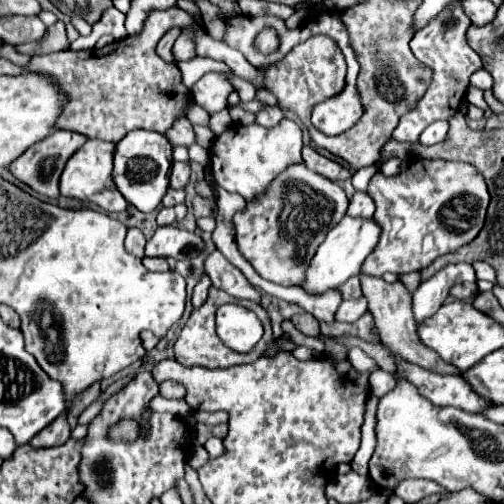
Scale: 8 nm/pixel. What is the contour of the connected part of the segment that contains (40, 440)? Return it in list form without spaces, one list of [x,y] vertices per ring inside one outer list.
[[[60,415],[46,429],[42,429],[42,433],[38,433],[30,441],[30,445],[32,447],[56,447],[56,445],[64,445],[68,439],[70,439],[70,427],[66,423],[66,417]]]

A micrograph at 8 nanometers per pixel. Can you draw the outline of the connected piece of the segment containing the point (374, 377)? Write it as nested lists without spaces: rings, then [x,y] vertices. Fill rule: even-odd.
[[[378,369],[378,371],[374,371],[374,373],[370,375],[370,385],[372,385],[372,393],[374,393],[376,397],[382,397],[382,395],[386,395],[390,389],[394,389],[396,377],[394,377],[392,373],[386,373],[386,371]]]

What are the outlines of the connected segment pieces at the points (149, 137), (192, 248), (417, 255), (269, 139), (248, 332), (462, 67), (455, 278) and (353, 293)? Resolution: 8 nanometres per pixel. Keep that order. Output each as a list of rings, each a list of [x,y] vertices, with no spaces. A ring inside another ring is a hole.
[[[130,131],[122,141],[116,145],[114,155],[114,183],[118,191],[126,197],[128,203],[138,207],[140,211],[148,213],[154,211],[170,183],[170,165],[172,165],[172,145],[166,141],[162,133],[154,131]]]
[[[158,227],[154,237],[146,243],[146,257],[174,257],[192,259],[204,253],[206,245],[200,235],[180,229],[180,227]]]
[[[412,159],[402,173],[392,177],[376,173],[368,185],[368,193],[376,201],[374,219],[378,219],[378,225],[382,227],[382,235],[376,249],[366,257],[362,265],[362,271],[370,275],[384,275],[386,271],[418,271],[428,267],[436,257],[454,253],[460,247],[468,245],[480,233],[490,201],[484,177],[472,165],[444,159]]]
[[[284,119],[280,125],[270,129],[258,123],[232,125],[228,131],[220,133],[214,139],[214,145],[210,149],[212,177],[218,187],[230,193],[238,193],[250,203],[256,201],[258,195],[266,193],[270,181],[274,181],[278,173],[284,173],[290,165],[304,163],[300,151],[302,151],[302,129],[290,119]]]
[[[232,303],[217,309],[215,325],[222,343],[238,353],[250,353],[264,333],[262,323],[254,311]]]
[[[456,1],[456,5],[446,7],[430,25],[426,25],[426,29],[418,31],[414,35],[414,39],[410,41],[412,53],[416,55],[418,61],[422,61],[424,65],[432,67],[434,77],[432,77],[432,85],[428,87],[426,95],[418,101],[418,105],[400,119],[398,127],[396,127],[394,135],[392,135],[396,141],[414,143],[414,141],[418,141],[420,133],[432,121],[450,119],[458,111],[458,107],[460,107],[460,103],[464,99],[470,75],[482,67],[482,61],[480,61],[478,53],[466,43],[466,29],[468,27],[470,27],[470,19],[462,11],[460,1]]]
[[[454,263],[440,269],[434,277],[424,281],[420,289],[412,297],[412,313],[416,325],[420,325],[426,317],[432,317],[436,309],[446,301],[446,291],[462,281],[476,281],[474,267],[470,263]]]
[[[350,277],[350,281],[342,283],[338,287],[338,291],[342,293],[342,301],[348,301],[348,299],[358,299],[362,295],[362,289],[360,289],[360,281],[358,277]]]

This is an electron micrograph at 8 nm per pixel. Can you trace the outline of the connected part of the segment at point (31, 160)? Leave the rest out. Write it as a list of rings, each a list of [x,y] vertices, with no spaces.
[[[56,129],[50,137],[46,137],[44,141],[36,143],[34,147],[30,147],[26,153],[22,153],[22,157],[18,157],[12,165],[10,171],[14,177],[18,177],[20,181],[24,181],[26,185],[30,185],[34,191],[38,191],[40,195],[46,197],[58,197],[58,179],[62,175],[62,169],[66,165],[66,161],[86,143],[88,139],[82,137],[82,133],[74,133],[74,131],[64,131],[64,129]]]

